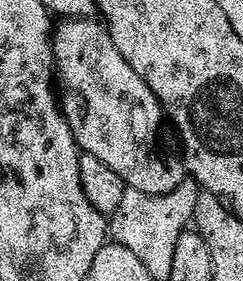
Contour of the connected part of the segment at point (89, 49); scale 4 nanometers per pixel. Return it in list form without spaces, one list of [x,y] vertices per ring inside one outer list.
[[[64,18],[55,25],[52,34],[52,49],[56,55],[56,80],[58,81],[58,99],[64,110],[64,117],[68,120],[70,130],[74,134],[76,144],[81,153],[86,156],[98,158],[98,162],[106,162],[106,166],[110,166],[110,170],[114,170],[114,174],[118,174],[118,178],[122,178],[128,188],[140,190],[143,194],[152,196],[168,195],[186,179],[183,171],[176,172],[176,168],[172,164],[167,164],[162,157],[156,153],[156,135],[160,132],[160,116],[162,120],[162,109],[160,101],[150,90],[150,86],[146,86],[146,82],[142,78],[138,78],[138,74],[134,70],[134,66],[130,66],[130,62],[126,62],[126,58],[122,58],[122,54],[118,50],[118,46],[114,46],[114,38],[108,32],[107,27],[99,19],[96,18]]]

